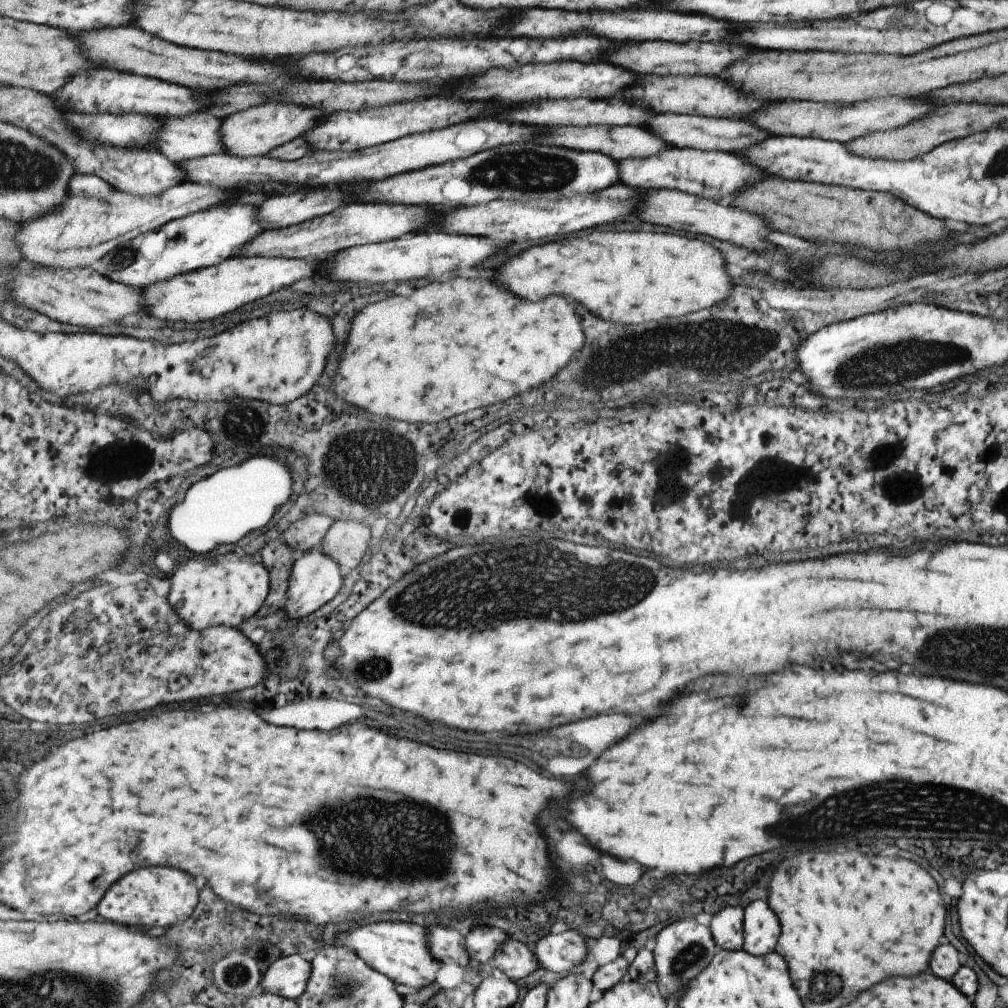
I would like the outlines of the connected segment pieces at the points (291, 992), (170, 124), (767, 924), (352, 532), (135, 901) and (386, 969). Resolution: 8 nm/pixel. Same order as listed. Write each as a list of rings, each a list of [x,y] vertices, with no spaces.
[[[287,954],[287,958],[276,960],[269,966],[263,977],[262,990],[286,999],[299,1001],[307,990],[309,979],[312,978],[312,964],[299,954]]]
[[[195,111],[191,115],[159,117],[164,118],[164,128],[160,132],[160,139],[156,140],[154,146],[160,153],[163,153],[169,160],[180,163],[202,157],[205,155],[217,154],[225,151],[222,134],[219,134],[221,119],[215,115],[203,111]]]
[[[755,900],[743,907],[742,949],[753,956],[774,950],[780,928],[775,913],[763,900]]]
[[[336,521],[323,539],[321,550],[329,555],[341,569],[347,572],[347,568],[357,568],[363,560],[365,550],[369,548],[371,542],[371,528],[365,523],[357,521]]]
[[[141,868],[118,880],[97,906],[100,918],[122,925],[162,926],[169,930],[185,922],[199,904],[199,888],[195,878],[177,868]]]
[[[378,922],[339,934],[335,945],[356,950],[367,964],[393,979],[400,987],[424,989],[436,981],[444,963],[437,960],[428,942],[427,928],[418,923]]]

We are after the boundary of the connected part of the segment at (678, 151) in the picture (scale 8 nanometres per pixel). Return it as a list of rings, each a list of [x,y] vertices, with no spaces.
[[[667,147],[663,152],[659,151],[653,156],[647,158],[628,158],[617,162],[621,162],[619,166],[620,182],[627,186],[632,186],[634,189],[651,190],[651,189],[677,189],[681,192],[686,192],[690,195],[700,196],[704,199],[711,199],[713,201],[728,204],[733,195],[740,194],[743,187],[748,187],[769,175],[763,173],[757,167],[750,165],[747,161],[742,161],[737,158],[737,155],[729,151],[702,151],[692,148],[677,148]]]

